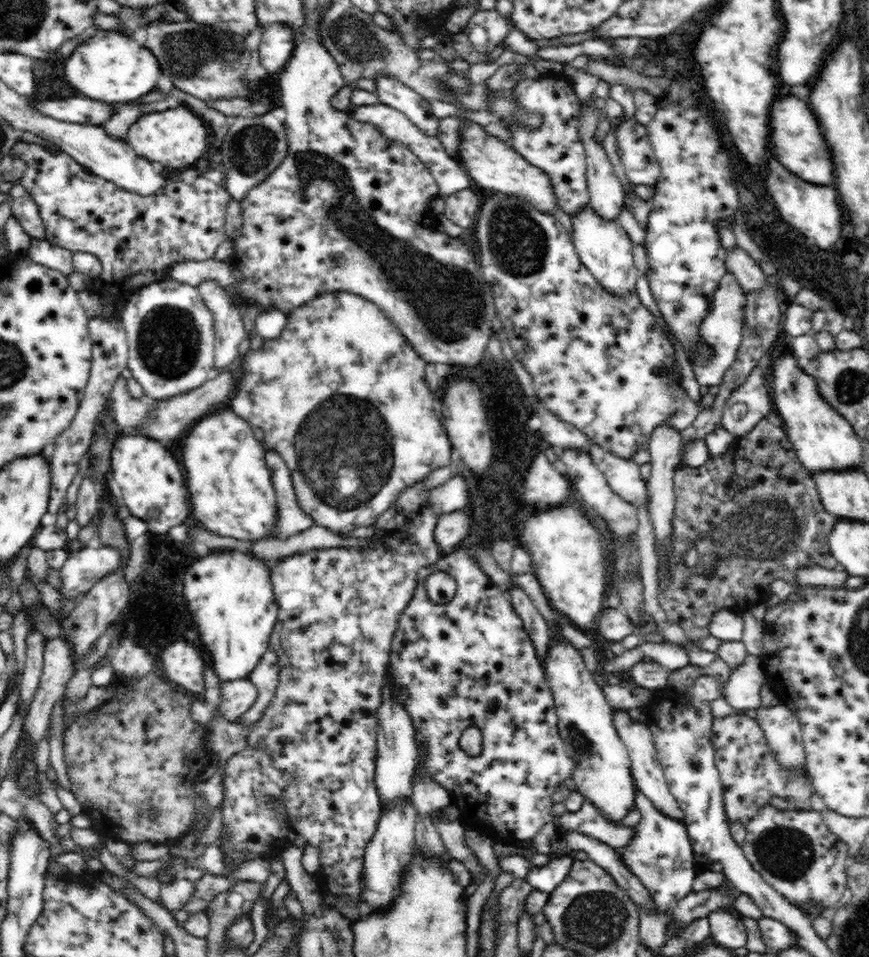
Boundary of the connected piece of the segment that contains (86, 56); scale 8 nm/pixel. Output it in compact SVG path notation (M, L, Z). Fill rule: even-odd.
M101 29L94 30L94 35L86 42L78 44L72 56L67 57L64 70L68 82L85 96L110 103L132 102L152 92L160 76L160 64L150 49L137 44L131 36Z

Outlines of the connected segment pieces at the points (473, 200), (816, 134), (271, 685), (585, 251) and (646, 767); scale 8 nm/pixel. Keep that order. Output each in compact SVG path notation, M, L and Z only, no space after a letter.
M469 188L458 190L445 198L444 214L463 229L479 217L479 197Z
M796 96L777 98L771 110L772 136L769 141L773 146L773 156L780 160L792 174L800 176L812 184L834 184L834 168L832 154L826 146L826 140L820 132L820 124L816 115L810 112L806 102Z
M268 649L256 668L249 674L248 678L257 688L258 697L256 703L236 718L236 723L242 723L244 728L248 728L256 722L264 713L268 705L272 702L278 686L279 668L277 667L278 657L272 650Z
M592 207L580 210L580 214L570 217L573 230L573 243L576 247L580 261L592 276L608 293L614 297L622 297L624 293L631 293L635 290L636 280L642 273L634 266L632 259L632 247L634 243L628 233L618 225L616 221L606 221L594 213Z
M624 709L613 711L612 718L614 719L615 729L618 731L619 737L622 738L623 745L627 747L629 759L631 760L631 773L633 774L637 788L642 791L644 796L647 796L652 801L652 805L658 811L664 813L664 816L672 817L673 820L684 823L684 811L679 807L679 802L676 802L676 799L672 796L668 788L668 781L666 780L663 766L658 760L651 730L646 724L634 722L634 719L630 717L630 713L624 711Z

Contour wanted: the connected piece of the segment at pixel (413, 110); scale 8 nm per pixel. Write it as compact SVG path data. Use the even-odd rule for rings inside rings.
M376 74L372 78L377 86L379 102L403 112L426 136L438 134L439 119L432 113L429 101L406 86L395 76Z

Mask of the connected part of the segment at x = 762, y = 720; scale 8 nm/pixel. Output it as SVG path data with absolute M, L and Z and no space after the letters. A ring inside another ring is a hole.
M783 703L773 707L756 708L757 721L762 727L771 750L775 751L776 762L788 770L805 767L806 753L801 740L801 726L798 717Z

